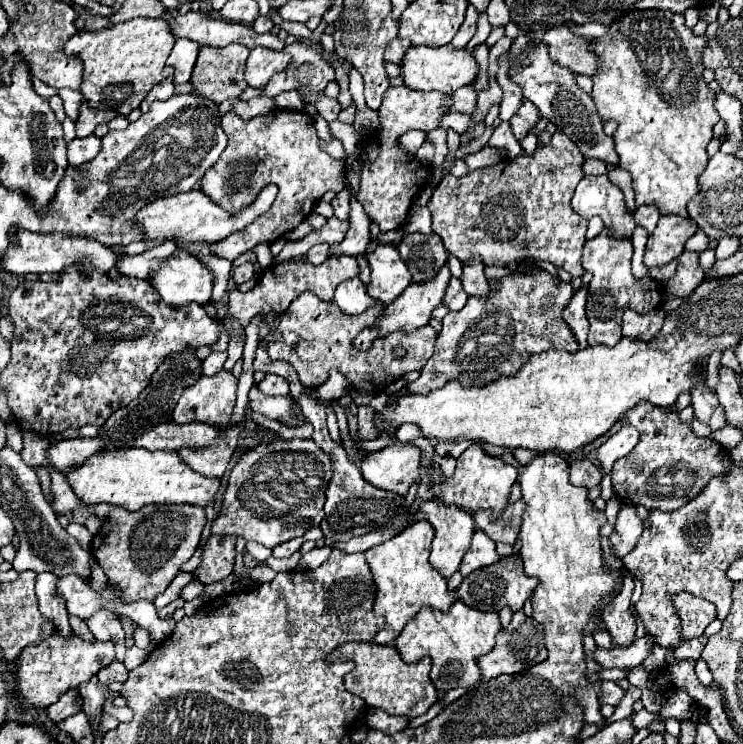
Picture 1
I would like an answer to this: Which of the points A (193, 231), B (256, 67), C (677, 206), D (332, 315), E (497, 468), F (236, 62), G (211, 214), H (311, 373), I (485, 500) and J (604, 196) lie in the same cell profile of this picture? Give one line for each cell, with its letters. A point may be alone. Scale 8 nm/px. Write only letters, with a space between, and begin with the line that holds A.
A G
B
C
D H
E I
F
J

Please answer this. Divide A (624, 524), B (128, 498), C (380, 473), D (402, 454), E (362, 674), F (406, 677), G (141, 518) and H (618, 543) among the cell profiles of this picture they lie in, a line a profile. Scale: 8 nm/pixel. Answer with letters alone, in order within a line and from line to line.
A H
B
C D
E F
G

